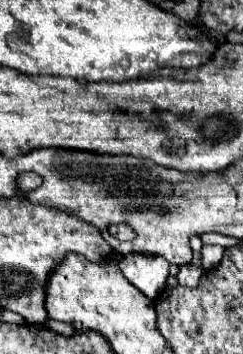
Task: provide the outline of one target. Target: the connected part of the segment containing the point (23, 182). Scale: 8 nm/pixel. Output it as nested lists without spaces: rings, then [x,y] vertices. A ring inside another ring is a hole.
[[[24,172],[24,174],[20,174],[20,178],[18,178],[18,192],[16,192],[16,194],[30,192],[30,190],[38,188],[40,184],[42,184],[42,178],[40,178],[38,174],[34,174],[34,172]]]

